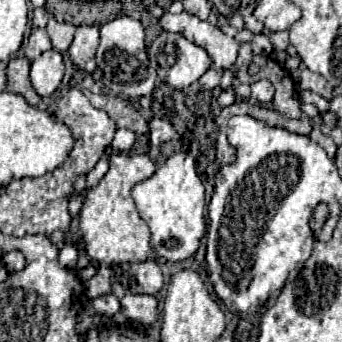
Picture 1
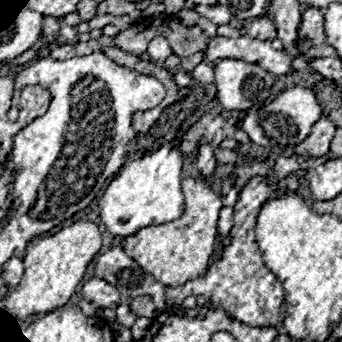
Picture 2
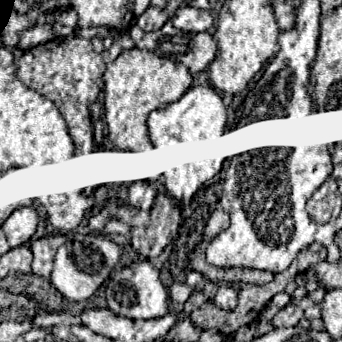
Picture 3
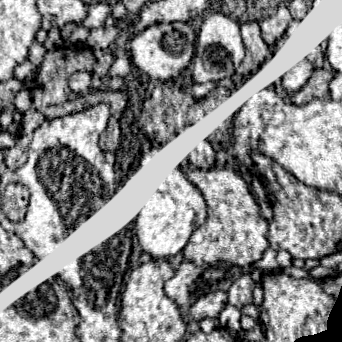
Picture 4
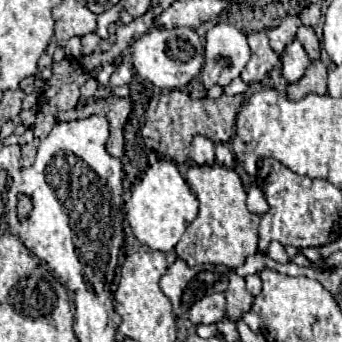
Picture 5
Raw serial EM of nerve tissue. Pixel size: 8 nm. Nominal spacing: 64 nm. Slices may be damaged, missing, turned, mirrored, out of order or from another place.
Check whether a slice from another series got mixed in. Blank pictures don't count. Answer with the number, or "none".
none

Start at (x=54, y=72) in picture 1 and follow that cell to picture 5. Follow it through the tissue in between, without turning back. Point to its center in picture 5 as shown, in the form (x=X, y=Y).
(x=295, y=59)

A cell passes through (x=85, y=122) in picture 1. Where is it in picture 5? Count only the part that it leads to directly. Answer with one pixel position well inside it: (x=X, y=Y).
(x=306, y=213)

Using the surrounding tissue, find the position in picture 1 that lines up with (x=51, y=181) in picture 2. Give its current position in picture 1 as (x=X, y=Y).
(x=252, y=259)

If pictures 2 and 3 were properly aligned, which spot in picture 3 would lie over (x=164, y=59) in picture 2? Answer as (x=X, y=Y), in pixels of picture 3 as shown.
(x=220, y=290)

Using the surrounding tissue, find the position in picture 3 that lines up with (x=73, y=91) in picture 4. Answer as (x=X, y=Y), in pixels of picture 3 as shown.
(x=231, y=289)

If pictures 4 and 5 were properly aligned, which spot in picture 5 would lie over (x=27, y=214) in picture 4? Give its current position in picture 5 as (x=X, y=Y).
(x=36, y=221)

